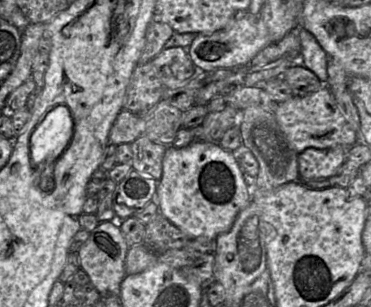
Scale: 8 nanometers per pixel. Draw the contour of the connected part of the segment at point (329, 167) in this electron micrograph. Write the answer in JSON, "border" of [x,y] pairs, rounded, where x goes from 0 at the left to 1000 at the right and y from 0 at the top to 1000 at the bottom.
{"border":[[[827,482],[803,502],[806,577],[825,586],[884,583],[933,521],[935,482]]]}

